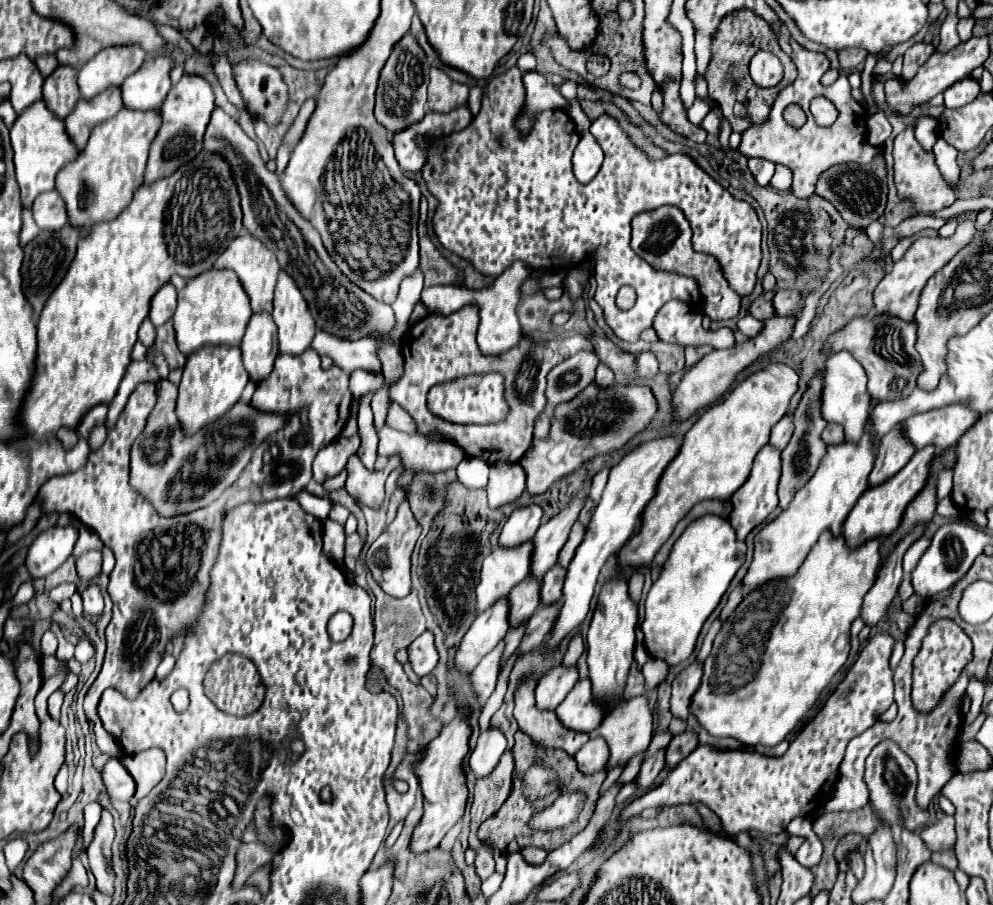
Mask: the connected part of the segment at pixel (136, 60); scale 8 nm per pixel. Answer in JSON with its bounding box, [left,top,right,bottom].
[78,46,146,98]

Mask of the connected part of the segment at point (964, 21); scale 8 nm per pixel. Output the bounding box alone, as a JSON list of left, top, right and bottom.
[958,16,974,42]

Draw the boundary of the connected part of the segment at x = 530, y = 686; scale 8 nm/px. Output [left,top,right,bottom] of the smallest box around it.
[514,676,590,754]

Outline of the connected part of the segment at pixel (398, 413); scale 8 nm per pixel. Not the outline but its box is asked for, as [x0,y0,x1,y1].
[386,402,416,434]

